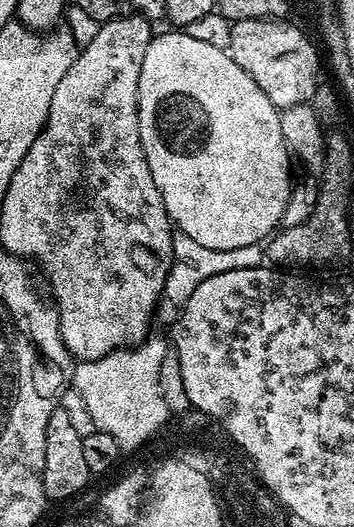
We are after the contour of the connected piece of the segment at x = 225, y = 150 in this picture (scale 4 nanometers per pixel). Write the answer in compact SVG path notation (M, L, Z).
M186 30L168 31L172 32L153 35L150 46L146 46L146 58L142 58L142 74L138 74L138 126L142 134L142 150L146 154L150 174L154 174L154 186L158 186L158 194L162 194L168 217L179 235L194 238L194 242L210 250L238 250L238 246L260 244L280 224L294 183L292 168L288 165L288 144L282 134L281 109L276 108L270 98L266 98L262 86L258 86L258 82L254 82L254 78L250 78L250 74L246 74L246 70L242 70L242 66L238 66L238 62L234 62L225 49L209 46L198 38L190 38Z

